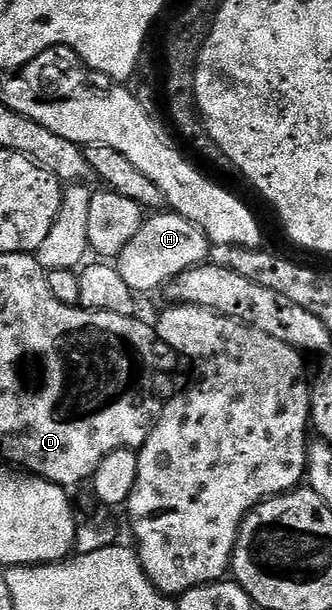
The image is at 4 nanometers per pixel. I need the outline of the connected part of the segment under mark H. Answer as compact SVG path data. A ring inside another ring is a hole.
M156 212L140 225L134 240L126 244L114 265L118 272L122 272L122 280L130 284L132 293L143 296L151 290L163 291L179 274L205 265L209 258L210 243L198 224L175 212Z

